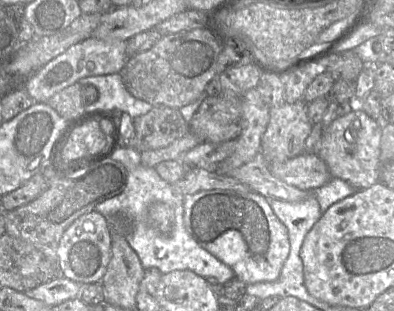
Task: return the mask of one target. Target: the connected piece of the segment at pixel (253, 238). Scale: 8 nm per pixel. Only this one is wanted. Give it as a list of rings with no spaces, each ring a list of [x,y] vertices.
[[[207,190],[184,197],[184,226],[196,243],[229,266],[237,279],[244,284],[276,281],[289,255],[288,230],[274,214],[269,200],[254,192],[235,190]]]

